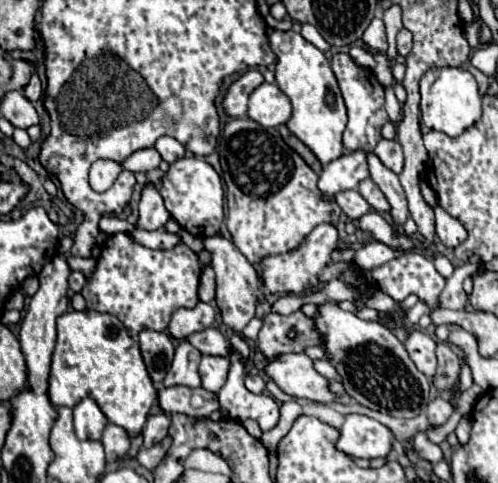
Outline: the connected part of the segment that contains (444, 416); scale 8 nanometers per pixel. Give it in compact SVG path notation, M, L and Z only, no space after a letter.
M437 395L437 397L429 403L429 407L427 407L427 419L429 419L431 425L441 425L441 423L445 423L451 413L453 413L451 403L449 403L445 397L441 397L441 395Z

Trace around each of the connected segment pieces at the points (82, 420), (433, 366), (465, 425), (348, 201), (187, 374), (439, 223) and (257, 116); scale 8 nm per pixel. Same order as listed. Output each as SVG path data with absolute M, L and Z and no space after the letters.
M85 397L73 407L73 423L79 439L101 439L101 433L109 419L101 413L99 405L93 399Z
M411 331L405 341L405 349L407 349L409 357L413 359L413 363L417 365L417 369L423 371L429 379L433 379L433 375L437 371L435 341L421 331Z
M463 415L461 421L459 421L459 425L457 425L457 429L455 429L461 445L465 445L469 441L469 431L471 431L471 417L469 415Z
M343 191L335 197L335 201L351 221L359 221L363 215L371 211L369 203L357 191Z
M179 341L175 349L175 359L173 365L163 379L165 387L173 385L187 385L187 387L201 387L201 377L199 377L199 361L201 353L189 343L189 341Z
M439 205L435 207L435 229L437 229L437 237L441 239L441 243L451 249L455 249L467 239L465 227Z
M263 83L251 93L247 115L263 127L279 127L291 119L291 103L277 85Z

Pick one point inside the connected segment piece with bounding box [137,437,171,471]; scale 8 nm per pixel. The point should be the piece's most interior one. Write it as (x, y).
(149, 458)

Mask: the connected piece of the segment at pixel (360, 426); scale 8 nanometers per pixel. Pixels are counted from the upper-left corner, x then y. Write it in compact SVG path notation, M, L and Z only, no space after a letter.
M353 413L345 417L335 447L349 457L375 459L387 457L387 453L391 451L391 439L393 433L385 425L367 415Z

